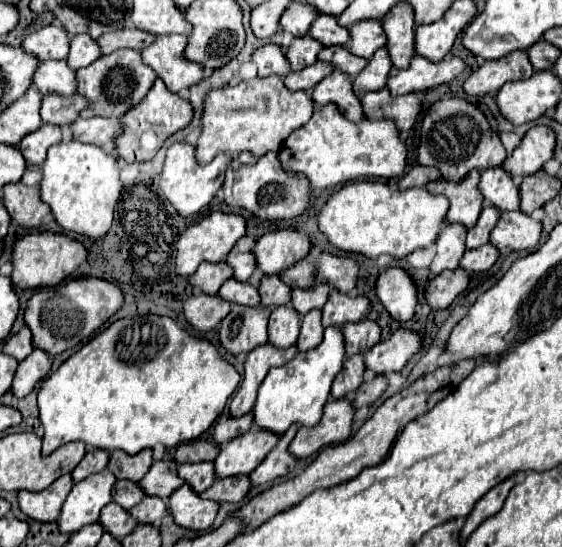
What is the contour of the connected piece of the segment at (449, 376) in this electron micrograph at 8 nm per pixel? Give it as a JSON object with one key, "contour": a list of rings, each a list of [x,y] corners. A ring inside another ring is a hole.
{"contour":[[[476,360],[470,362],[458,362],[454,366],[438,366],[436,370],[420,376],[416,382],[412,382],[410,386],[402,388],[400,392],[396,392],[394,396],[390,396],[376,412],[370,420],[364,422],[364,426],[346,442],[338,444],[338,446],[330,446],[326,450],[322,450],[318,454],[318,458],[304,470],[300,472],[296,478],[284,482],[284,484],[276,484],[268,490],[264,490],[262,494],[258,494],[256,498],[252,498],[244,508],[240,508],[238,512],[234,512],[238,518],[242,518],[246,522],[248,528],[258,528],[262,522],[266,522],[268,518],[272,518],[274,514],[298,504],[302,498],[306,498],[308,494],[312,494],[314,490],[320,488],[332,488],[336,484],[342,484],[346,480],[356,478],[364,468],[376,466],[380,464],[384,458],[388,458],[394,442],[398,440],[398,434],[404,430],[404,426],[414,420],[420,414],[426,414],[430,408],[434,408],[434,404],[438,404],[442,398],[446,398],[446,394],[458,386],[458,382],[462,382],[462,378],[466,378],[470,374],[470,370],[474,370]]]}

